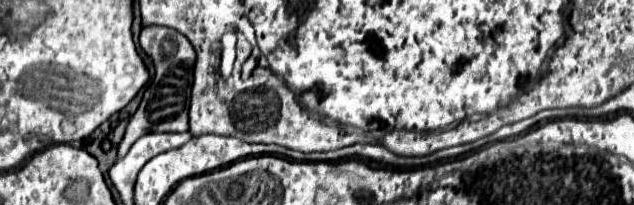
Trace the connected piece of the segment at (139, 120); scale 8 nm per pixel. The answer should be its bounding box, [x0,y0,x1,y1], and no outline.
[118,25,196,157]

